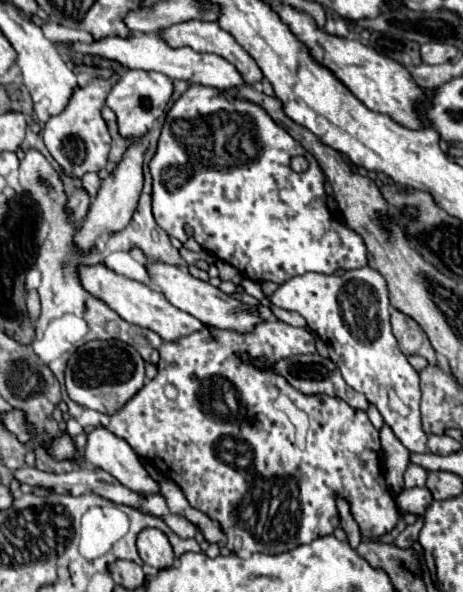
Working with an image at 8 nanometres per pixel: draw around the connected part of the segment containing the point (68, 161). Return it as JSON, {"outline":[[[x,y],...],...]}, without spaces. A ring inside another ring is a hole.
{"outline":[[[117,76],[109,80],[93,78],[93,82],[87,84],[85,88],[77,88],[69,106],[61,114],[51,116],[49,122],[45,124],[45,130],[43,130],[45,146],[55,158],[55,162],[61,166],[61,170],[71,178],[81,178],[87,172],[99,172],[107,164],[111,136],[101,116],[101,108],[105,106],[107,92],[115,84],[115,80]]]}

